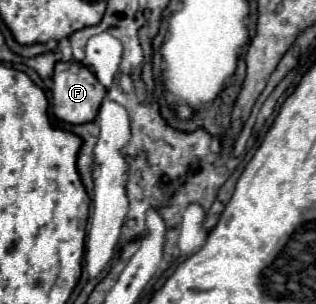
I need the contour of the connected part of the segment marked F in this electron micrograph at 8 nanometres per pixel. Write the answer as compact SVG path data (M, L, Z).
M71 59L71 61L59 61L55 65L53 73L53 113L57 119L79 125L89 123L97 117L97 109L105 97L105 87L97 81L95 73L89 71L83 63Z

